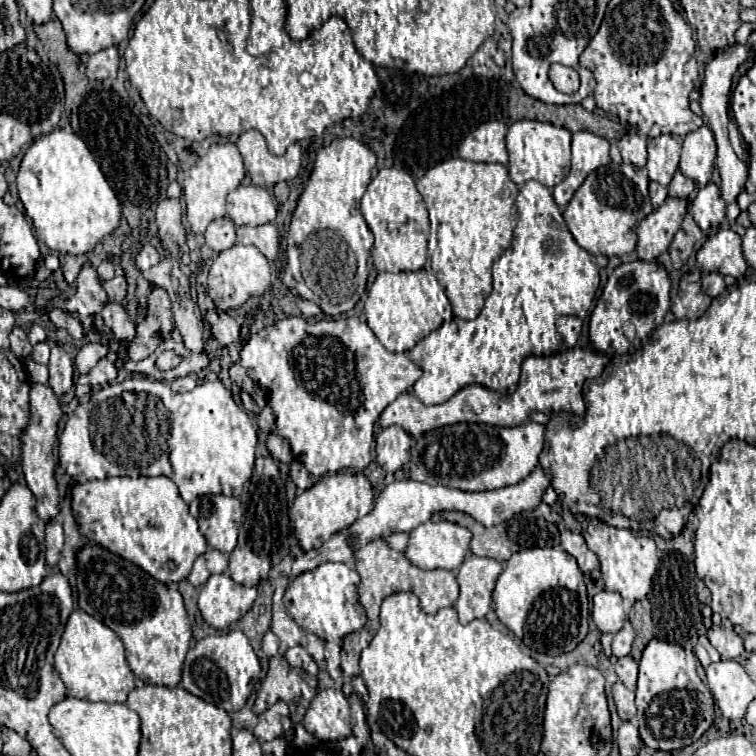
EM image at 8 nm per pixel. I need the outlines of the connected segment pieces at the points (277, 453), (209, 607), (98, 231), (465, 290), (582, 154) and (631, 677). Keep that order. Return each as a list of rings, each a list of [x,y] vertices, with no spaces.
[[[274,433],[270,434],[266,439],[266,447],[276,461],[280,463],[290,463],[292,461],[290,443],[284,437]]]
[[[228,573],[212,575],[198,599],[200,613],[214,629],[226,629],[250,611],[259,596],[258,587],[242,587],[232,581]]]
[[[54,129],[52,133],[36,139],[22,159],[16,183],[18,183],[18,195],[20,195],[20,201],[24,203],[26,215],[34,223],[36,237],[42,243],[46,243],[50,251],[70,253],[70,255],[86,255],[86,253],[94,251],[94,247],[120,225],[120,215],[122,215],[120,203],[118,203],[112,187],[108,185],[104,173],[100,171],[96,159],[88,151],[86,143],[74,133]]]
[[[458,157],[428,169],[416,185],[424,197],[430,219],[428,254],[431,263],[427,261],[422,269],[428,273],[433,270],[432,275],[446,287],[456,317],[476,319],[492,291],[492,263],[512,243],[512,231],[518,219],[518,187],[510,181],[504,165],[474,163]]]
[[[578,131],[572,135],[572,169],[564,181],[552,189],[552,197],[558,207],[566,207],[574,191],[582,181],[600,165],[610,163],[610,143],[590,131]]]
[[[626,655],[626,657],[620,657],[618,663],[616,663],[616,673],[618,673],[618,679],[630,689],[634,691],[636,689],[636,677],[638,677],[638,663]]]

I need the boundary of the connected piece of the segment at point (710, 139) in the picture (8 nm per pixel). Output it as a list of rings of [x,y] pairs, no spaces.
[[[702,125],[700,129],[684,137],[680,155],[682,175],[692,179],[698,187],[704,187],[712,177],[714,161],[716,161],[716,143],[708,125]]]

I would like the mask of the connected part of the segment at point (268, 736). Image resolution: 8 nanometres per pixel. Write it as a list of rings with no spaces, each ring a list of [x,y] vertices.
[[[278,701],[276,705],[268,707],[260,717],[258,725],[254,727],[254,737],[264,743],[272,741],[276,737],[282,737],[290,729],[290,717],[288,717],[288,705],[284,701]]]

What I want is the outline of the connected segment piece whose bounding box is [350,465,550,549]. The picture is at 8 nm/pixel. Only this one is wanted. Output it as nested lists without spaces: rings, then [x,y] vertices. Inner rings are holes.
[[[540,465],[530,473],[528,479],[524,479],[518,485],[510,485],[510,487],[502,487],[502,489],[494,489],[494,491],[484,491],[484,493],[468,493],[468,491],[460,491],[460,489],[444,487],[444,485],[426,485],[426,483],[418,483],[412,479],[394,481],[384,487],[384,491],[380,493],[380,497],[374,503],[374,509],[366,517],[362,517],[350,525],[350,533],[354,535],[352,547],[358,549],[378,537],[386,539],[388,535],[392,535],[396,531],[408,533],[414,527],[430,521],[432,513],[438,513],[438,511],[468,513],[484,527],[500,525],[518,513],[536,509],[542,503],[542,495],[548,487],[550,487],[550,473]]]

